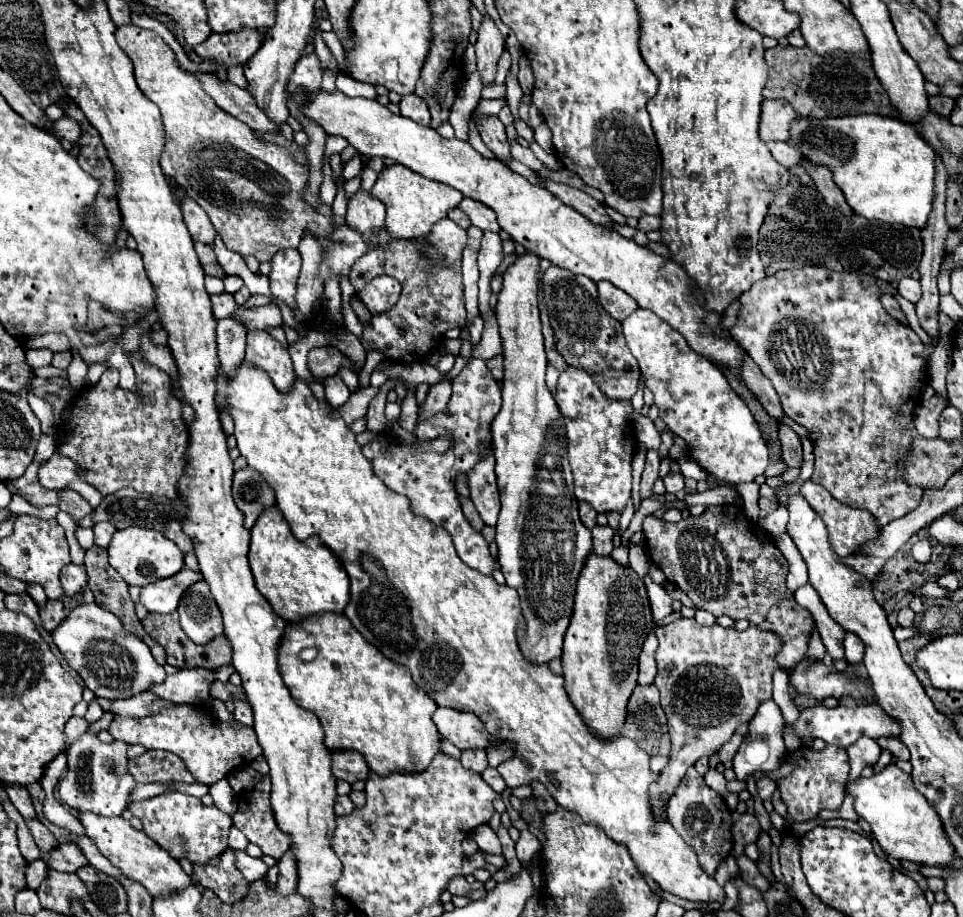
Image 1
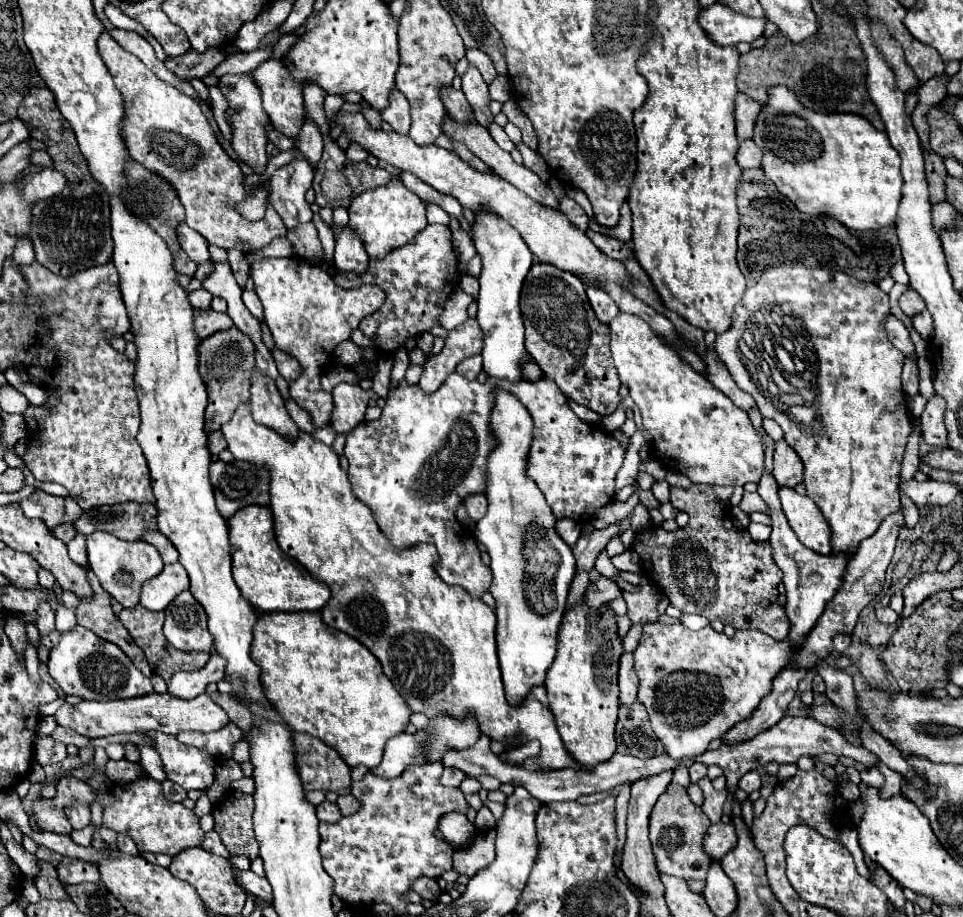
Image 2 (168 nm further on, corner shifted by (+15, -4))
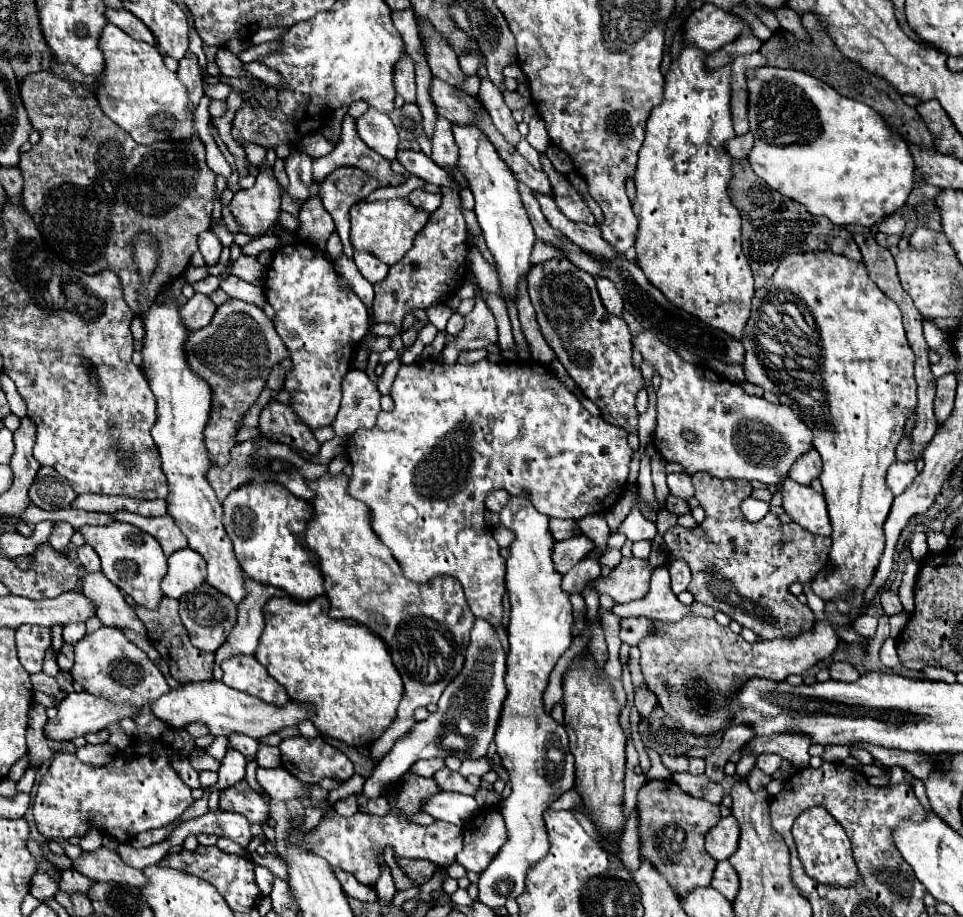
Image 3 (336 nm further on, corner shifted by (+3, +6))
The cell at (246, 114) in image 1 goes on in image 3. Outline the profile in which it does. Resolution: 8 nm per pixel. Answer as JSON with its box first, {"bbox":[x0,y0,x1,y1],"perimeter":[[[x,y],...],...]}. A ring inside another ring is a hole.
{"bbox":[105,7,155,45],"perimeter":[[[107,7],[107,9],[105,9],[105,19],[107,19],[109,23],[117,25],[119,29],[123,29],[127,35],[155,45],[155,37],[145,29],[143,21],[139,21],[139,19],[137,19],[133,13],[129,13],[127,9],[111,9],[111,7]]]}

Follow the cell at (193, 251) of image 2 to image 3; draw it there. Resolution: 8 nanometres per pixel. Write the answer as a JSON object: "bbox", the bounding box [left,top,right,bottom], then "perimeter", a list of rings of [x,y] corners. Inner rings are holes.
{"bbox":[199,231,221,265],"perimeter":[[[205,231],[199,237],[199,251],[205,259],[205,265],[217,265],[219,263],[219,255],[221,255],[221,241],[215,237],[213,231]]]}

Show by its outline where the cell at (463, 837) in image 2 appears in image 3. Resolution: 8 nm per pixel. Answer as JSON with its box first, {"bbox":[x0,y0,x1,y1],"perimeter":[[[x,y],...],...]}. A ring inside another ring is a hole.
{"bbox":[421,793,479,825],"perimeter":[[[435,793],[433,797],[421,803],[421,811],[429,813],[433,819],[441,819],[453,825],[463,825],[473,813],[479,811],[479,805],[473,797],[463,793]]]}

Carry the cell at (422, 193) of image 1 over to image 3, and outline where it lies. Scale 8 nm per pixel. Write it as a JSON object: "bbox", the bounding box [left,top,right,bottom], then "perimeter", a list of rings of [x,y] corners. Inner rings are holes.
{"bbox":[351,199,429,265],"perimeter":[[[405,199],[377,201],[377,203],[355,203],[351,207],[351,245],[355,251],[375,255],[385,265],[397,263],[413,245],[415,235],[425,227],[429,213],[413,209]]]}

